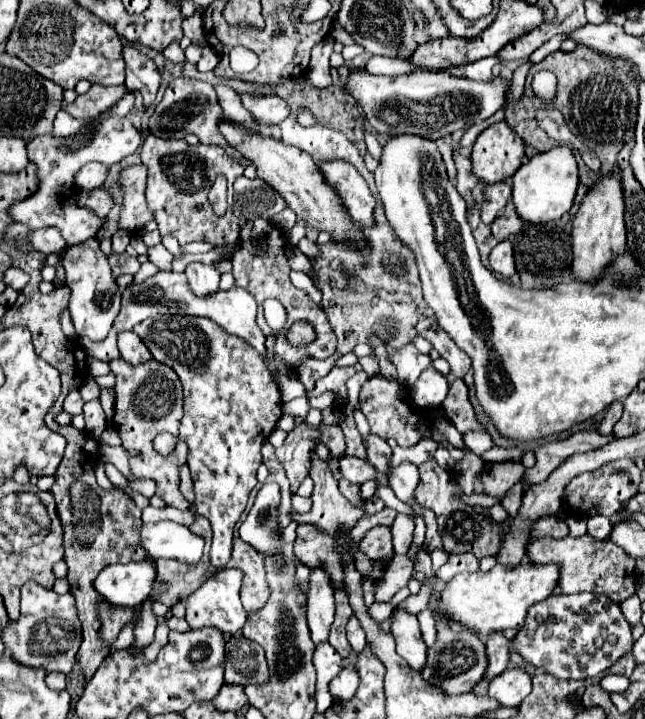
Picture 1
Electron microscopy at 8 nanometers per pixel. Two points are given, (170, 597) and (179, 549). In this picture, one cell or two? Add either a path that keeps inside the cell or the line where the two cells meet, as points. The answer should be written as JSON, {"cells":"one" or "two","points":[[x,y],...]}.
{"cells":"two","points":[[153,561],[160,558],[169,558],[177,560],[181,563],[188,563],[189,565],[192,565],[199,563],[199,561],[204,557],[204,554]]}

